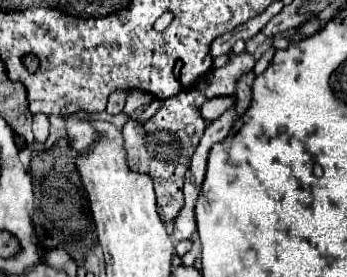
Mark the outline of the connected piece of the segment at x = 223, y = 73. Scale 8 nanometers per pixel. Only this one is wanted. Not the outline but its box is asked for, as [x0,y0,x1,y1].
[122,54,254,222]

